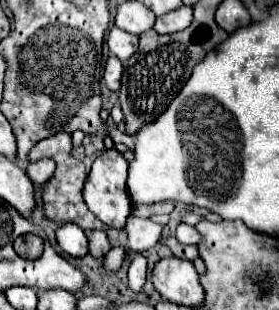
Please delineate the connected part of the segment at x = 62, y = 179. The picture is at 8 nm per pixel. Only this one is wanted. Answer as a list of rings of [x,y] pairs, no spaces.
[[[58,133],[58,135],[54,135],[54,137],[48,137],[48,139],[44,139],[44,141],[38,141],[38,143],[32,147],[32,151],[30,151],[28,157],[30,157],[30,159],[34,159],[34,157],[38,157],[38,159],[48,157],[48,159],[52,159],[52,161],[56,163],[54,176],[48,180],[44,191],[42,191],[42,203],[44,203],[42,209],[44,209],[44,217],[46,217],[46,219],[50,219],[50,221],[54,221],[54,223],[66,223],[66,219],[72,219],[72,221],[78,223],[84,231],[86,231],[86,229],[102,229],[102,231],[106,231],[106,235],[108,235],[112,247],[124,247],[124,245],[128,243],[128,233],[126,233],[126,229],[114,229],[114,227],[104,225],[102,221],[98,221],[98,219],[88,211],[86,203],[82,201],[82,185],[84,185],[84,177],[86,177],[86,167],[84,167],[84,163],[82,163],[80,159],[76,159],[76,157],[72,155],[72,143],[70,143],[68,133]]]

